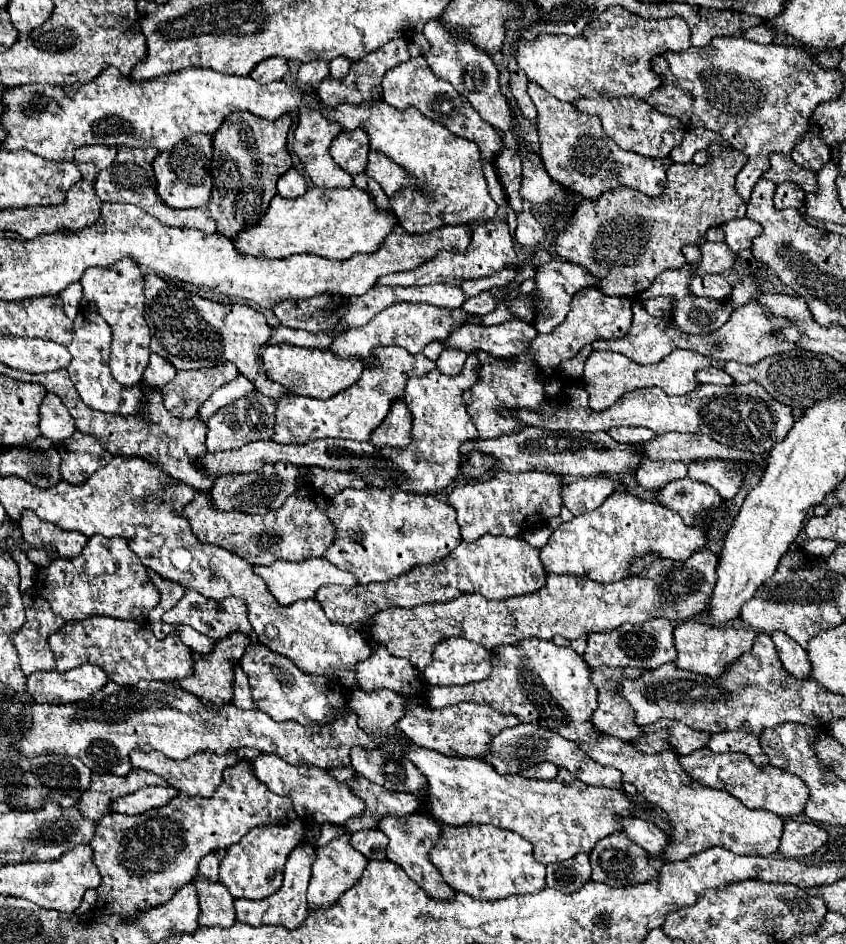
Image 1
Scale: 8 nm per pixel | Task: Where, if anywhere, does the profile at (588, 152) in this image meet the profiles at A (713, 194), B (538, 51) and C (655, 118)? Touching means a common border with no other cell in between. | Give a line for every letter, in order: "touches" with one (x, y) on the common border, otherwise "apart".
A: touches (633, 187)
B: touches (549, 93)
C: touches (612, 138)

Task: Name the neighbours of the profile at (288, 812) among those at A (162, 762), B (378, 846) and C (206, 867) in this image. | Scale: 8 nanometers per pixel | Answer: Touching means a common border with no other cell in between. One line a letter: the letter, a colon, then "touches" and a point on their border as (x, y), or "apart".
A: touches (215, 789)
B: apart
C: touches (201, 860)

